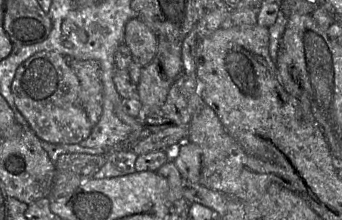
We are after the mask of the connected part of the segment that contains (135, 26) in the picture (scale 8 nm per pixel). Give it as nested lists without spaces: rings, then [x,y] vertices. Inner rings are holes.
[[[138,17],[125,25],[124,43],[129,47],[133,62],[142,68],[150,64],[157,53],[158,39],[155,33]]]

